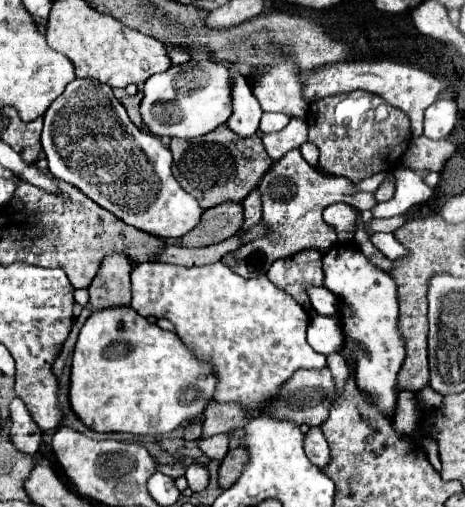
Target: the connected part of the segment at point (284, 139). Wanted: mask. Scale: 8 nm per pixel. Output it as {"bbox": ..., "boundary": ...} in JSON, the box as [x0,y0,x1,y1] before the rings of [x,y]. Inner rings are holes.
{"bbox":[262,118,306,160],"boundary":[[[290,118],[288,126],[280,132],[262,134],[262,144],[272,160],[282,158],[288,150],[298,148],[306,140],[306,121],[301,118]]]}

